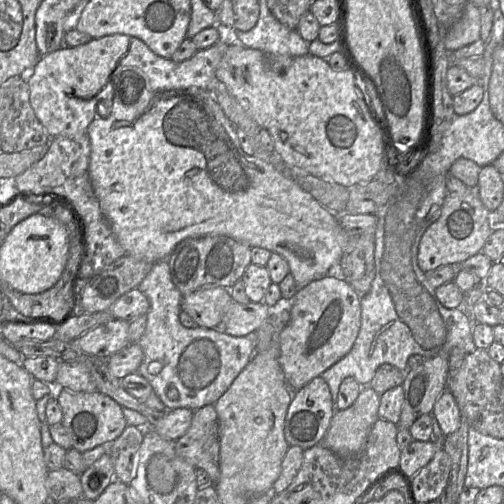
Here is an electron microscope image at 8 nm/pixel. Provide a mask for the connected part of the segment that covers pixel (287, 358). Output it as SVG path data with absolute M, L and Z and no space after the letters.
M337 271L298 289L293 299L285 303L288 311L288 322L280 333L280 364L285 379L292 390L301 389L350 351L361 324L360 300L361 296Z

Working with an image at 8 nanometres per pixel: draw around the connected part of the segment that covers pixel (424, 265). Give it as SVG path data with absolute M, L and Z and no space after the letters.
M477 185L465 194L447 193L440 217L424 232L418 247L418 264L423 272L440 266L453 265L482 252L482 248L495 229L492 213L482 204Z

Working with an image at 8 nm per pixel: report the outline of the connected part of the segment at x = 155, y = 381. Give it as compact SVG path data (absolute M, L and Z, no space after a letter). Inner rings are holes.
M167 259L154 263L137 288L150 302L146 330L137 342L144 353L137 373L149 381L168 411L176 408L194 411L208 404L214 405L253 357L254 336L232 336L220 328L184 327L179 320L183 295L172 281ZM169 385L177 389L177 399L168 397Z

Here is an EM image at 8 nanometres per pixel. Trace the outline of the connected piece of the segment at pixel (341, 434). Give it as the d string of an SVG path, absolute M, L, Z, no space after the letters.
M362 386L355 402L345 410L335 410L329 428L319 443L331 450L340 458L358 457L367 443L367 438L373 424L378 420L380 395L370 386Z

